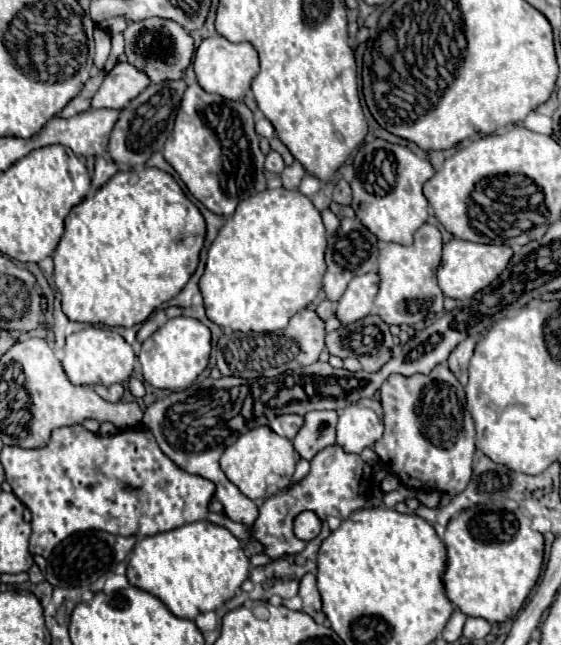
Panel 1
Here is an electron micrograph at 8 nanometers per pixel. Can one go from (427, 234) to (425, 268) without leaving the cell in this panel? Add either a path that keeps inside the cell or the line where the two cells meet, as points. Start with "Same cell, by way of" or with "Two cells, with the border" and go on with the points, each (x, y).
Same cell, by way of (416, 255)

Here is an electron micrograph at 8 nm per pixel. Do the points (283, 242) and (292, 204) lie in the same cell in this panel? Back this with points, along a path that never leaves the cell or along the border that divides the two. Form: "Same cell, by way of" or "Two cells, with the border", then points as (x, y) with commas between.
Same cell, by way of (290, 223)

